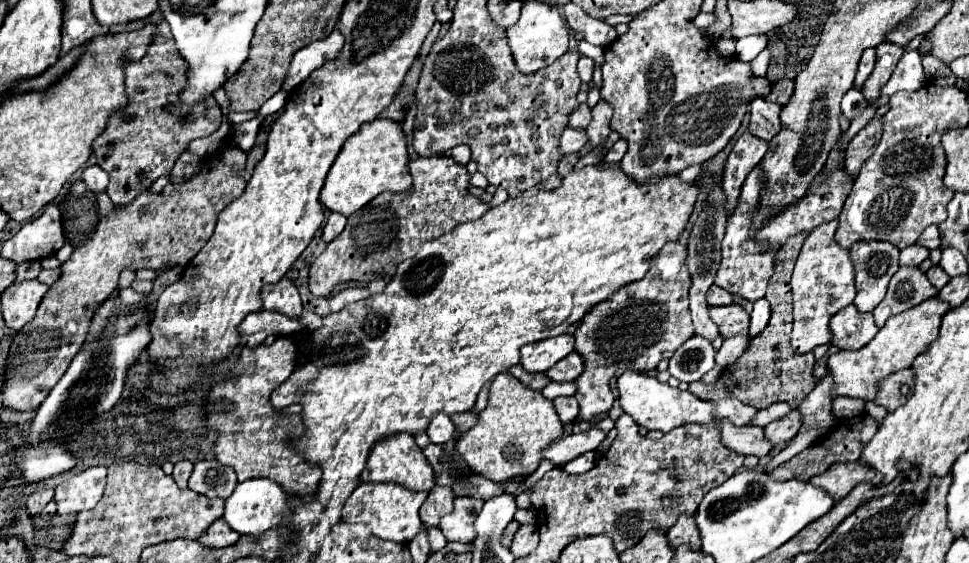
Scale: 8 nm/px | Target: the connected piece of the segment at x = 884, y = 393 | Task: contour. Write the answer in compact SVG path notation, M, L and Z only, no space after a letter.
M912 368L901 370L901 372L895 372L891 376L887 376L885 380L881 380L879 384L879 396L875 400L875 404L881 404L887 408L887 412L893 412L897 410L901 404L905 404L907 396L901 394L901 388L903 386L913 386L914 384L914 371Z

